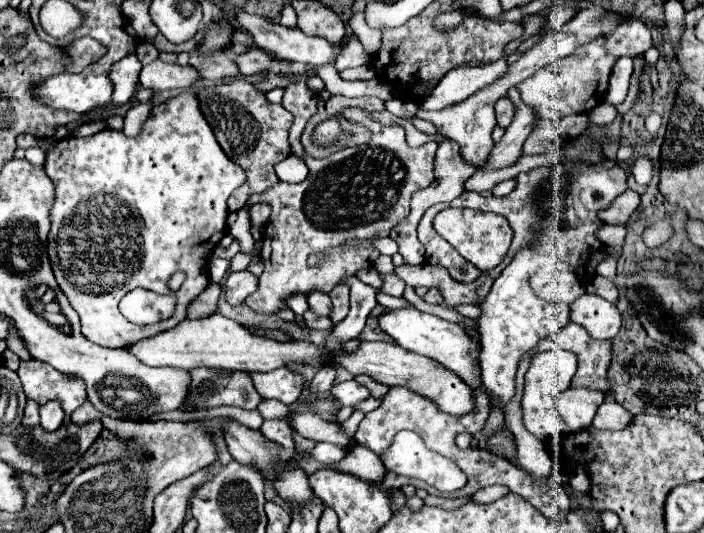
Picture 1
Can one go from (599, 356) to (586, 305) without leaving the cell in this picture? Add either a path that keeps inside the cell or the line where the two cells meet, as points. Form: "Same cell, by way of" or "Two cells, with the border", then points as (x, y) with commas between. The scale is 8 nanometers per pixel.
Two cells, with the border (570, 321), (573, 321), (574, 323), (583, 326), (583, 328), (585, 328), (585, 330), (588, 332), (588, 335), (593, 340), (612, 341)

